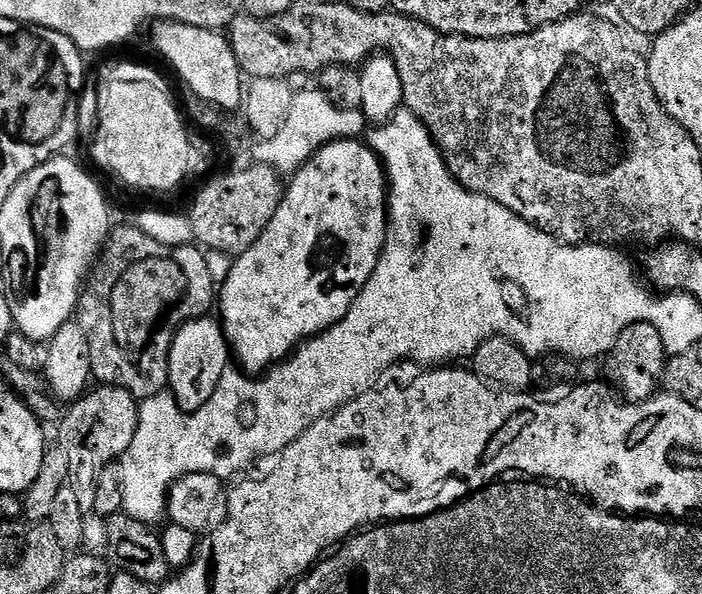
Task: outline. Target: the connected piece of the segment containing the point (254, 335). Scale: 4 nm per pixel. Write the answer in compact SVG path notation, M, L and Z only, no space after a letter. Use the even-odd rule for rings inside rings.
M341 138L325 144L317 152L311 153L310 158L300 167L292 180L287 181L286 191L280 197L280 205L275 214L272 215L271 222L264 227L264 233L249 246L245 252L239 253L232 264L232 269L228 272L224 284L218 288L218 319L224 331L224 338L228 341L231 355L234 357L241 369L248 374L264 374L269 371L277 362L283 362L300 347L301 344L312 339L313 336L320 335L328 328L333 328L343 316L348 313L352 303L358 298L358 294L370 282L374 270L378 266L380 257L384 250L384 231L386 228L386 208L383 200L386 196L386 177L384 165L380 163L379 156L368 147L367 143L354 140L356 138Z

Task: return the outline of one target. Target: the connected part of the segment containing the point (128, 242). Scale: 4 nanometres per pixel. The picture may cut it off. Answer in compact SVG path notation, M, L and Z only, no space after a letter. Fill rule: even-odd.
M129 226L129 228L113 227L109 231L103 249L80 293L80 302L74 317L75 323L79 324L82 330L85 344L89 344L94 338L108 338L104 342L110 346L112 326L110 326L110 312L108 312L108 296L110 296L110 290L114 288L118 276L130 264L130 260L140 260L140 258L148 258L148 256L168 256L172 247L171 244L160 244L135 226Z

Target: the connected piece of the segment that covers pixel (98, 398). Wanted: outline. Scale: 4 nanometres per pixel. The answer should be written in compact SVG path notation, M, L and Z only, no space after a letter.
M96 386L83 395L67 410L68 417L64 420L64 429L61 430L59 438L70 458L69 477L77 485L88 484L95 478L96 472L100 472L108 463L119 461L124 451L130 446L130 442L136 433L136 418L138 415L138 402L126 390L121 388L109 388L107 386Z

